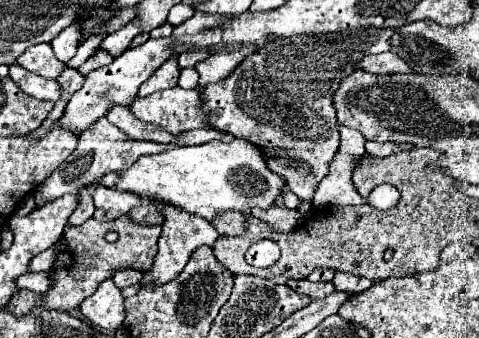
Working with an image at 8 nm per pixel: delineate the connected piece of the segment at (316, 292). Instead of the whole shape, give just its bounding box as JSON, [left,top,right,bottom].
[287,279,335,300]

